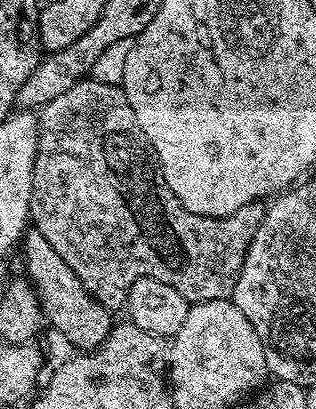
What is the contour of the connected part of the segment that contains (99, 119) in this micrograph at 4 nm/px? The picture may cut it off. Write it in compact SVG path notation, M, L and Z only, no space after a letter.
M86 79L75 83L71 91L51 99L51 103L42 105L39 110L37 154L29 204L31 225L39 231L39 235L43 235L43 239L47 239L47 243L51 243L51 247L55 247L56 253L63 258L63 263L67 263L67 267L71 267L71 271L79 275L79 283L87 287L89 294L104 309L116 311L118 308L120 310L125 304L131 283L135 283L140 277L159 279L159 283L167 283L175 287L175 291L179 291L179 295L183 295L183 299L187 299L190 303L232 298L235 279L239 279L239 271L243 271L243 263L247 259L247 247L251 247L251 239L255 239L255 231L259 231L259 223L263 223L266 208L265 201L252 201L247 203L247 207L239 207L239 211L226 217L204 217L187 211L187 207L183 207L183 203L179 203L179 199L169 190L167 183L159 180L159 169L155 164L153 148L149 146L149 141L135 119L135 111L131 111L131 103L124 89L116 85Z

